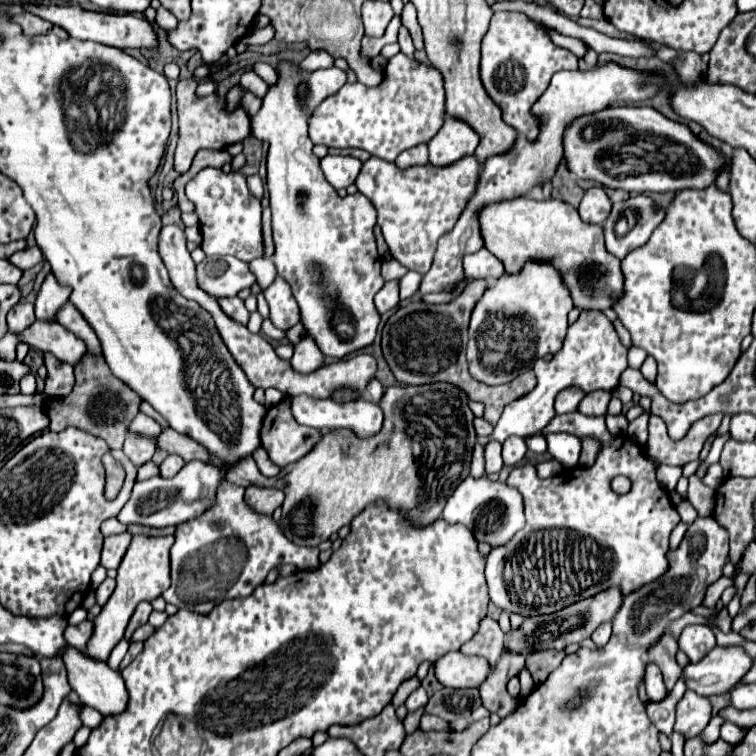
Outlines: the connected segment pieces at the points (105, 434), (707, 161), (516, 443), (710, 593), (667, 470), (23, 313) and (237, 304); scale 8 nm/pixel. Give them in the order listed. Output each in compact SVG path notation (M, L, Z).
M89 352L75 366L75 388L65 398L49 398L45 412L51 418L49 430L59 432L63 428L79 428L87 434L103 438L111 448L121 448L125 440L125 430L133 416L139 412L141 398L127 384L115 378L105 362L105 358L95 358Z
M611 106L575 120L565 132L565 160L567 168L581 180L595 180L607 188L619 188L625 192L681 192L687 188L703 190L715 184L717 174L729 168L731 156L721 148L713 148L695 136L687 124L665 118L661 112L649 106Z
M511 436L509 440L503 442L503 462L507 466L515 466L523 460L527 452L527 446L525 446L525 440L523 438L517 438L517 436Z
M719 578L717 582L709 585L709 588L706 590L705 598L703 598L703 606L708 608L714 607L719 601L723 591L727 586L733 584L733 578Z
M662 465L657 470L659 484L663 484L663 488L669 490L669 492L675 490L675 484L677 484L679 478L681 478L681 468L677 468L677 466Z
M19 302L7 314L9 332L23 332L23 328L31 326L33 322L35 322L35 312L33 312L33 304L29 304L29 302Z
M223 298L223 300L219 300L219 306L223 308L223 312L227 314L227 316L231 316L231 318L235 318L237 322L241 322L241 324L247 324L247 320L249 320L249 312L247 312L247 308L243 306L243 300L241 298Z

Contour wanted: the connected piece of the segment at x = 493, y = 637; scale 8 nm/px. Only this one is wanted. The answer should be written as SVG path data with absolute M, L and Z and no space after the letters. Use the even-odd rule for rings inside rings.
M485 616L479 622L479 630L475 632L475 636L471 640L467 640L459 650L463 654L471 654L471 656L483 656L487 660L495 660L495 644L503 644L505 642L505 634L499 628L499 624Z

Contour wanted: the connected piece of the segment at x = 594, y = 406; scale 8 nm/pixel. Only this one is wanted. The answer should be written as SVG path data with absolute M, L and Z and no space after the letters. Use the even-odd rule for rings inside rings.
M603 390L589 392L589 394L585 394L585 398L579 404L579 412L587 414L587 416L605 416L609 400L611 400L611 392L603 392Z

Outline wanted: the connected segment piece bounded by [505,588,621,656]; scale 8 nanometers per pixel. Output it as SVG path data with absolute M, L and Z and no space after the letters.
M609 588L605 592L599 592L593 598L579 600L579 602L575 602L575 604L555 612L555 614L527 616L525 622L519 628L511 628L507 632L505 652L515 652L515 654L529 656L531 652L537 652L537 650L547 650L547 648L563 650L569 644L583 642L585 638L589 638L595 632L595 628L599 624L613 620L613 616L617 614L619 606L621 606L621 592L619 592L619 588Z

